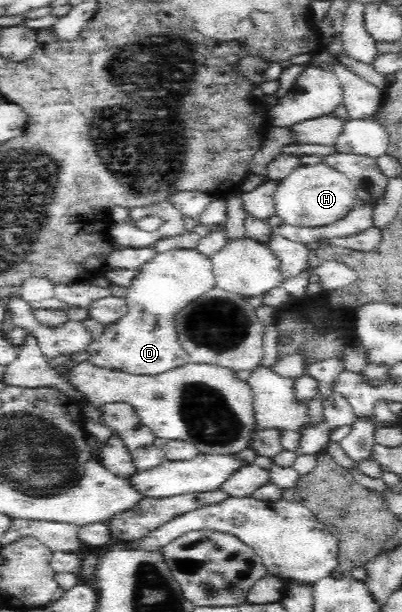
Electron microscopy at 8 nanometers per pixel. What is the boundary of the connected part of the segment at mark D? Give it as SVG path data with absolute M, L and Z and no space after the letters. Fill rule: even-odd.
M175 248L168 252L161 252L149 263L139 269L132 282L127 286L127 306L129 312L121 320L104 326L103 334L93 340L87 348L89 361L101 367L117 369L138 375L156 375L167 372L172 368L177 368L187 364L190 360L189 354L179 342L179 333L176 327L176 315L189 306L191 302L201 298L205 292L209 292L216 287L212 263L208 257L198 252L198 250L181 250Z

